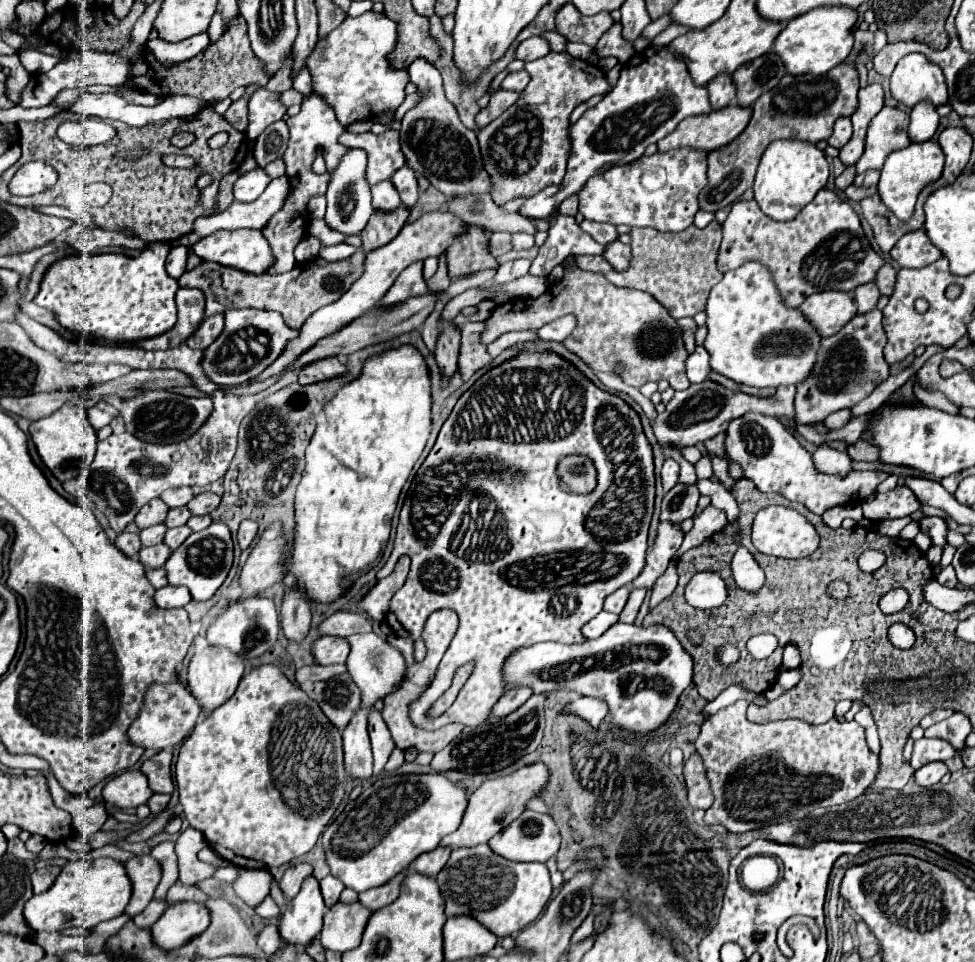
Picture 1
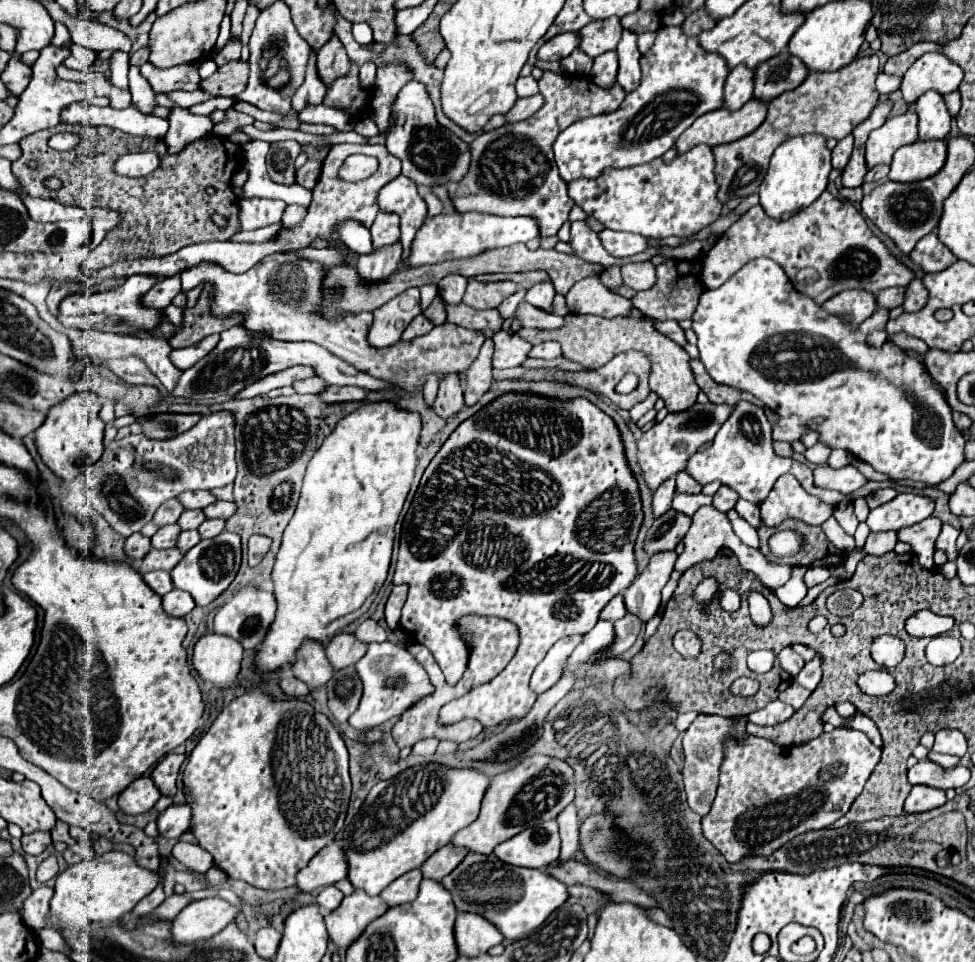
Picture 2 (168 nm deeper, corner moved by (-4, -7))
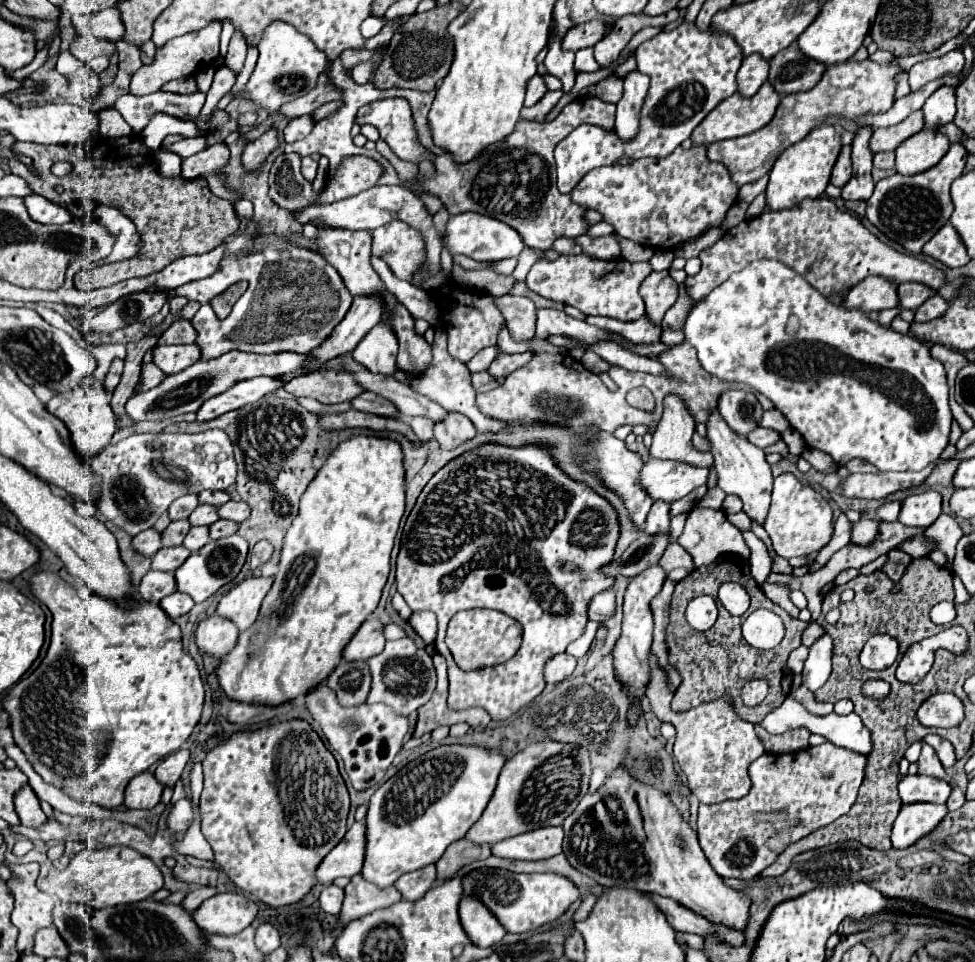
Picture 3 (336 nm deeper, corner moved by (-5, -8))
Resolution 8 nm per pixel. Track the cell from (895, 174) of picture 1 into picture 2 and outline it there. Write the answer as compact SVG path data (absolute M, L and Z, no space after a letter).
M915 141L895 151L889 179L897 183L913 183L929 179L941 171L947 157L945 141Z

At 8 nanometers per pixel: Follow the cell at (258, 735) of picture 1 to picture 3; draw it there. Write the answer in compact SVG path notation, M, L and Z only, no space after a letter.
M292 720L292 722L278 722L272 726L266 726L256 732L242 732L232 736L228 742L218 744L212 752L208 752L206 760L202 762L204 768L204 790L200 796L200 812L202 812L202 834L208 840L208 844L214 850L214 862L222 866L222 870L230 876L230 880L240 886L246 892L252 892L260 902L268 906L288 906L300 902L316 884L316 868L324 860L324 856L344 838L346 834L346 816L350 808L350 798L346 784L338 772L338 764L332 756L332 752L326 748L322 738L312 730L310 724L304 720Z

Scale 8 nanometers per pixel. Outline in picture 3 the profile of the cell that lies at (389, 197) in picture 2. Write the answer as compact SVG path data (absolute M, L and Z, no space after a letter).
M374 186L366 192L360 192L358 196L346 198L346 200L338 200L334 204L312 204L306 210L294 212L292 214L300 224L314 224L314 226L326 226L326 228L342 228L342 230L374 230L390 220L402 220L406 224L410 224L412 228L420 230L424 240L426 240L426 268L430 268L430 274L434 274L438 270L440 264L440 252L444 248L442 238L438 234L438 230L432 224L432 216L426 210L424 202L414 196L412 192L408 192L404 186Z

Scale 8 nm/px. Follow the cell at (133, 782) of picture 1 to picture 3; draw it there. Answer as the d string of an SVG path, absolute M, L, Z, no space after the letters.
M150 772L138 774L126 786L124 806L126 808L154 808L160 802L162 788L164 786Z

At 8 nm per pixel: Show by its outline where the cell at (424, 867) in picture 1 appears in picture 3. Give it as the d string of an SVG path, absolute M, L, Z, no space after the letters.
M466 838L456 840L454 844L450 844L444 852L444 856L436 862L436 870L438 870L438 882L444 882L448 878L452 878L462 866L488 858L490 856L490 846L488 844L474 844L468 842Z

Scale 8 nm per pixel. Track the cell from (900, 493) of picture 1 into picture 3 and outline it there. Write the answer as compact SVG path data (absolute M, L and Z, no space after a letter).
M926 490L908 496L902 502L900 510L900 522L906 526L916 528L928 528L942 512L942 496L936 490Z

